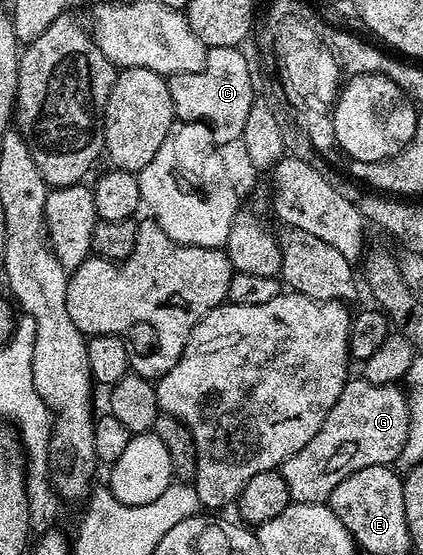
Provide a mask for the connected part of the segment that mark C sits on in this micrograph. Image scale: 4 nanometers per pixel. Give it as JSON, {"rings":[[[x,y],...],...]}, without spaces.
{"rings":[[[241,47],[209,49],[204,66],[200,70],[178,72],[169,77],[175,117],[187,124],[207,124],[214,136],[214,143],[219,146],[230,144],[233,140],[234,143],[241,141],[248,110],[252,110],[252,102],[256,99],[256,84],[254,88],[254,80],[250,77],[250,64],[242,51]]]}

